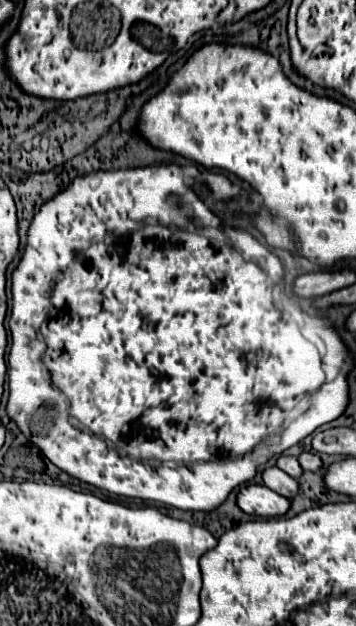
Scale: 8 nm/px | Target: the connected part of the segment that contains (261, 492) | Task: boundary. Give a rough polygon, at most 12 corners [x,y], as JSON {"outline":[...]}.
{"outline":[[246,486],[238,506],[246,514],[272,518],[290,510],[290,500],[268,486]]}

